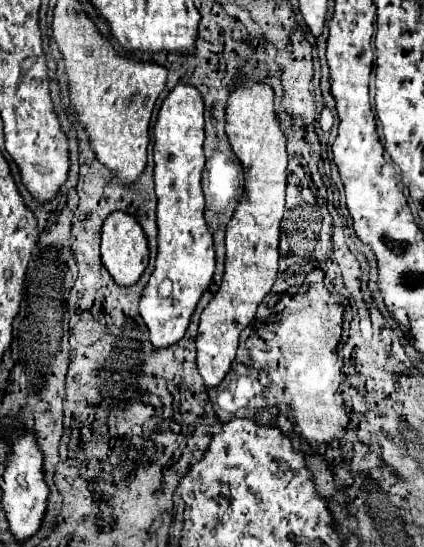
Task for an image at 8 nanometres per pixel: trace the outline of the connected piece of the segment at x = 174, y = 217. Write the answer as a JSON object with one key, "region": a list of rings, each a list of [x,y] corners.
{"region":[[[180,84],[162,102],[154,126],[154,182],[156,182],[156,222],[158,256],[156,270],[140,298],[140,316],[150,330],[156,348],[176,344],[190,324],[200,296],[212,282],[216,260],[212,234],[204,222],[204,194],[200,178],[204,172],[204,102],[194,86]]]}

